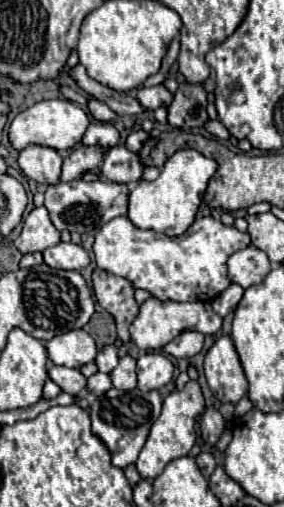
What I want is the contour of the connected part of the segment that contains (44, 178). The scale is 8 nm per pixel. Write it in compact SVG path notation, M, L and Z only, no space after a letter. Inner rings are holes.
M28 146L20 152L18 164L28 178L40 184L56 184L60 180L62 156L54 148Z

